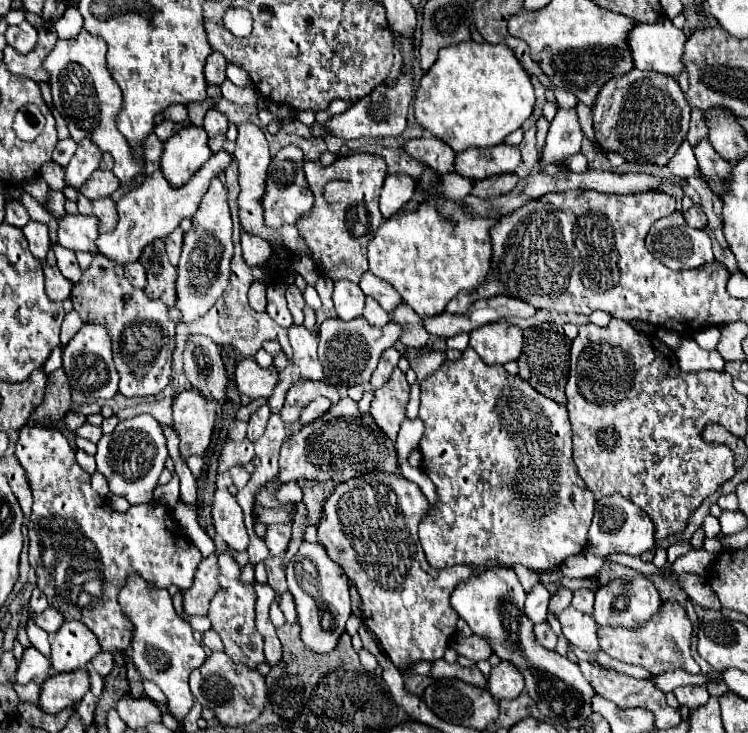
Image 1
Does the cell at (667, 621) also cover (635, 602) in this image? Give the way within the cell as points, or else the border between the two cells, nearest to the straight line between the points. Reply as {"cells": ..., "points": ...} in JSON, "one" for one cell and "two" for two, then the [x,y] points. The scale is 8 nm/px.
{"cells":"two","points":[[599,626],[612,627],[615,629],[641,628],[642,626],[645,626],[653,617],[657,617],[657,615],[661,613],[663,600]]}

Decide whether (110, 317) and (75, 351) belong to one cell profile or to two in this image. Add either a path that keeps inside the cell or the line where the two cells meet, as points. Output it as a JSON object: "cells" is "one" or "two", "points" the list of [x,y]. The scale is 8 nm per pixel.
{"cells":"two","points":[[85,323],[101,324],[106,327],[106,330],[109,330],[111,341],[113,342],[114,364],[117,366],[117,371],[120,375],[119,392]]}

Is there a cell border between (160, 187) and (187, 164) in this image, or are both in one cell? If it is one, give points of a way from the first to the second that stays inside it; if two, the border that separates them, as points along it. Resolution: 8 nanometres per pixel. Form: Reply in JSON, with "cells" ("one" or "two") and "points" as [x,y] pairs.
{"cells":"two","points":[[161,170],[166,180],[169,180],[172,186],[181,188],[194,177],[194,174],[198,173],[198,170],[202,169],[202,166],[207,161]]}

